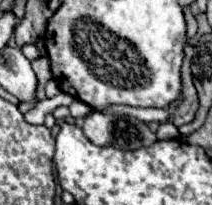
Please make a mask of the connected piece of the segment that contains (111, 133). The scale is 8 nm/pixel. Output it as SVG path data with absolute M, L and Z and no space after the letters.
M89 113L81 129L85 137L99 147L111 145L117 149L141 149L157 141L149 125L127 115Z

